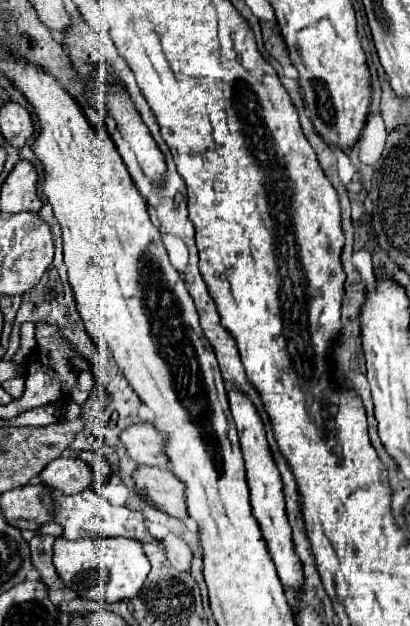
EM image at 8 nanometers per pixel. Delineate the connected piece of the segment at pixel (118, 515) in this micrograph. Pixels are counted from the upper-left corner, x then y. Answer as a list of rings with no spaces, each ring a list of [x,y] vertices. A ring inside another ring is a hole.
[[[86,489],[78,495],[58,495],[56,497],[56,517],[54,523],[64,527],[63,537],[66,539],[82,539],[82,537],[132,537],[142,543],[158,543],[146,525],[142,513],[134,513],[126,507],[114,507],[104,497]]]

